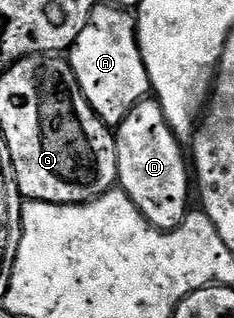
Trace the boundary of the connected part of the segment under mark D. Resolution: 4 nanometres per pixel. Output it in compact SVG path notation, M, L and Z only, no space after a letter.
M156 99L142 101L116 127L116 151L118 152L118 185L136 203L140 215L148 219L153 229L175 229L191 212L190 193L192 197L192 177L188 172L188 161L182 158L179 138L168 127L168 119L164 119L164 111Z

